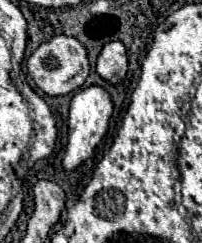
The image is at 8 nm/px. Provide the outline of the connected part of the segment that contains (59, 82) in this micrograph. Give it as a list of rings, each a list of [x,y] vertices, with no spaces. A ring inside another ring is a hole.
[[[55,36],[47,42],[43,42],[27,60],[27,70],[33,76],[35,84],[47,94],[47,96],[65,96],[75,92],[85,78],[89,76],[89,56],[85,46],[71,36]]]

